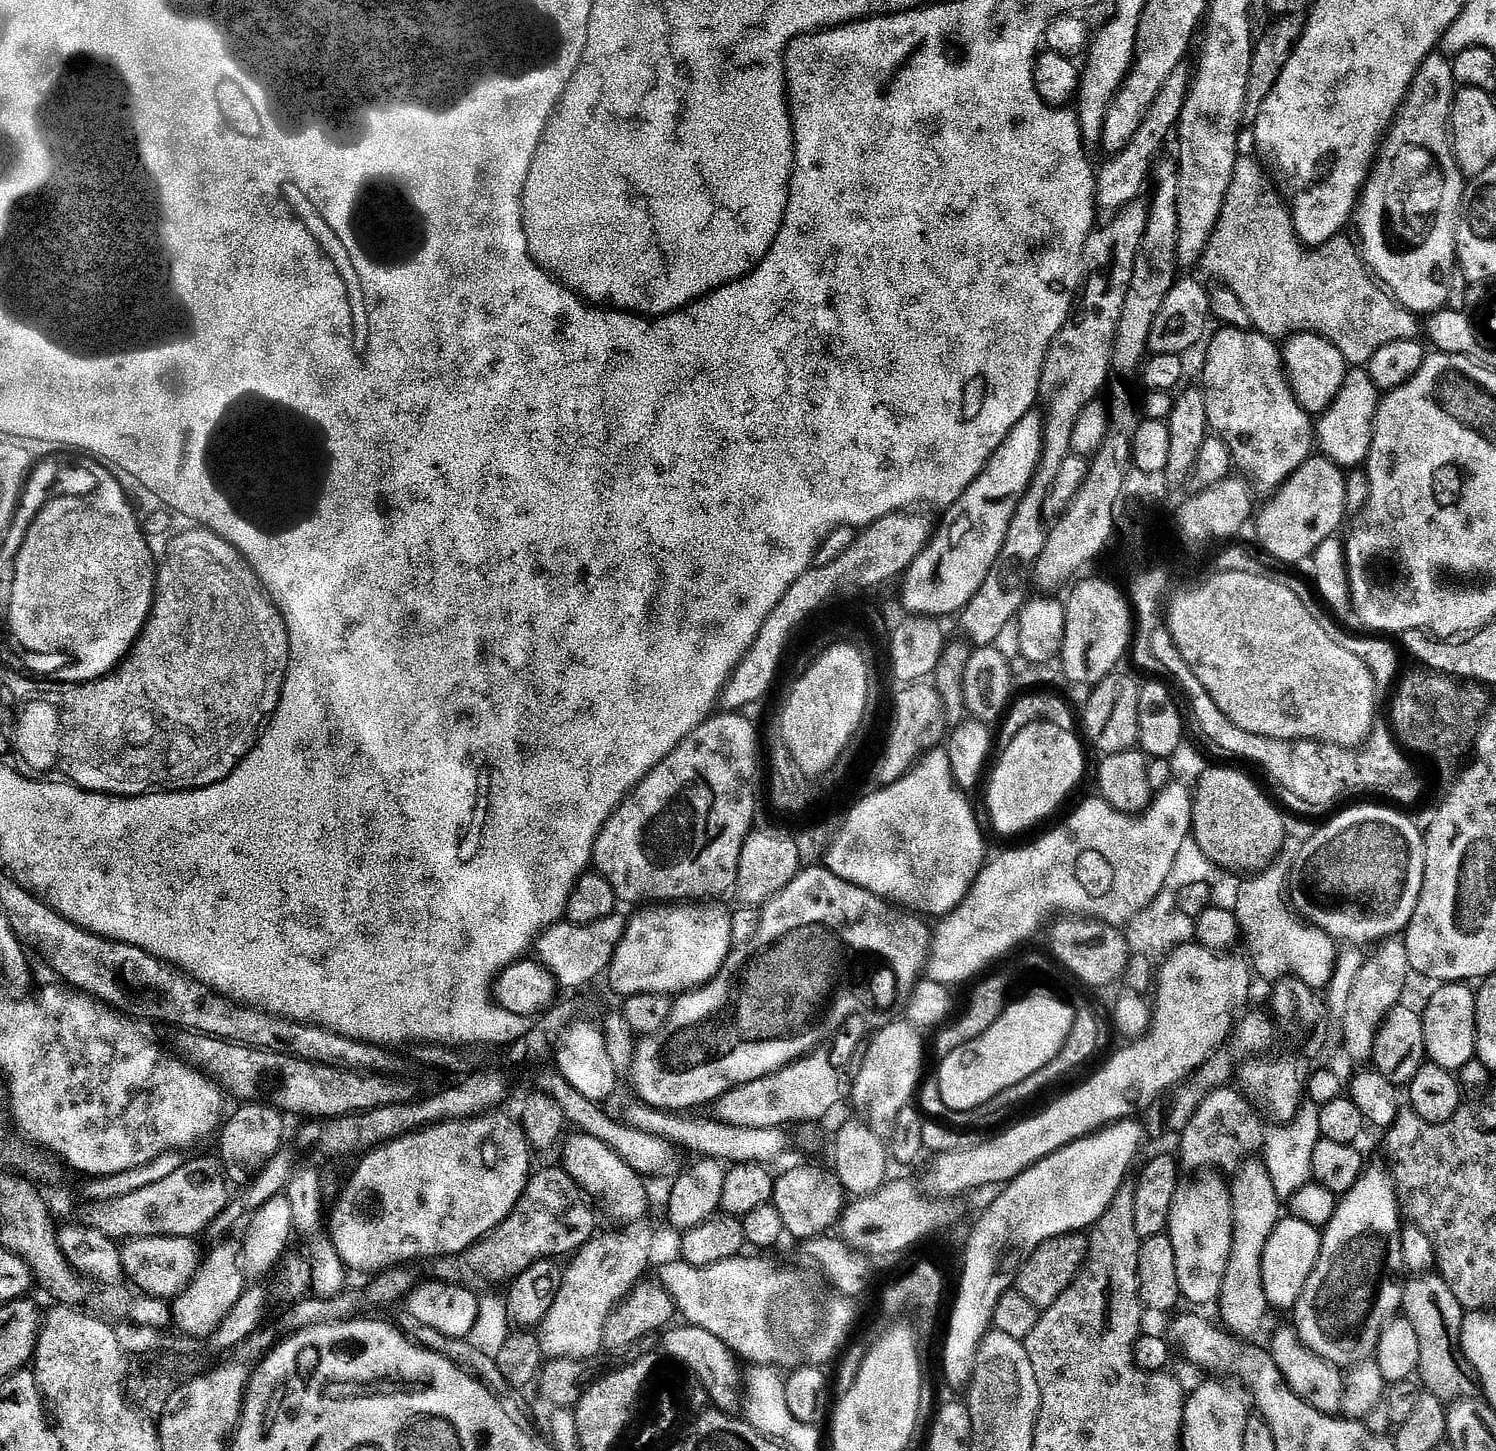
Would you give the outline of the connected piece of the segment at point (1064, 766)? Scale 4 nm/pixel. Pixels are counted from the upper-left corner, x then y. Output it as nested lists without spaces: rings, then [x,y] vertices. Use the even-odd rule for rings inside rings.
[[[1038,723],[1026,726],[1014,742],[1003,745],[1004,753],[988,784],[988,816],[1002,835],[1016,836],[1054,815],[1056,807],[1079,786],[1084,776],[1085,745],[1076,735],[1062,726]]]

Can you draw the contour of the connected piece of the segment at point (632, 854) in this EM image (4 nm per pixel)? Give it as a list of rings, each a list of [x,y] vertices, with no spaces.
[[[732,710],[725,711],[724,714],[725,716],[713,714],[703,724],[699,724],[654,771],[648,773],[637,788],[629,792],[628,797],[620,803],[619,808],[612,813],[611,818],[607,820],[604,828],[598,834],[592,851],[592,864],[595,871],[604,876],[606,882],[610,884],[617,901],[624,903],[625,900],[628,904],[640,904],[636,906],[644,906],[649,902],[708,902],[713,898],[720,898],[723,892],[731,893],[735,889],[742,846],[746,842],[748,833],[754,828],[752,819],[756,816],[756,779],[760,776],[762,744],[760,748],[756,728],[746,717],[740,716],[744,714],[737,714]]]

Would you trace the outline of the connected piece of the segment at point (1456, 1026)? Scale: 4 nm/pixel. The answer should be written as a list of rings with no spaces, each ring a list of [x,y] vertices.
[[[1444,982],[1437,988],[1440,989],[1422,1008],[1424,1050],[1431,1063],[1456,1074],[1467,1067],[1476,1054],[1476,994],[1464,982]]]

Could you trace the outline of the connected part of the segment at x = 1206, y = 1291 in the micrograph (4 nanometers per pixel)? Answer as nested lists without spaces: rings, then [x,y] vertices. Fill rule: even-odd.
[[[1204,1170],[1197,1180],[1181,1183],[1172,1195],[1166,1235],[1174,1250],[1181,1297],[1192,1304],[1219,1301],[1225,1266],[1232,1249],[1230,1188],[1216,1170]]]

